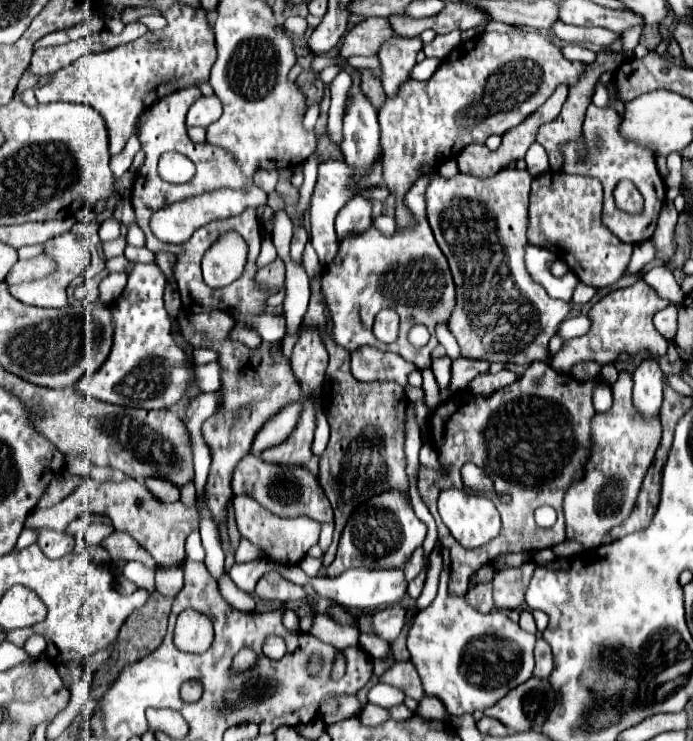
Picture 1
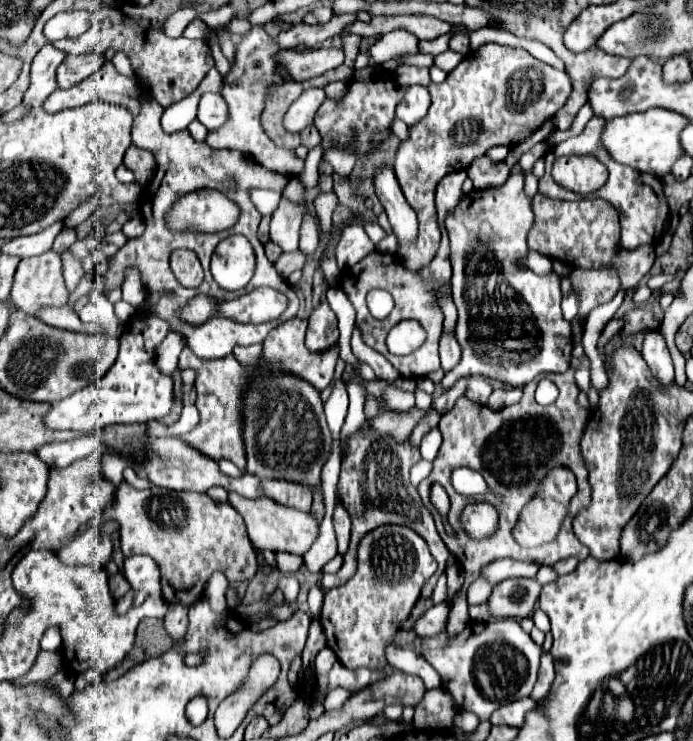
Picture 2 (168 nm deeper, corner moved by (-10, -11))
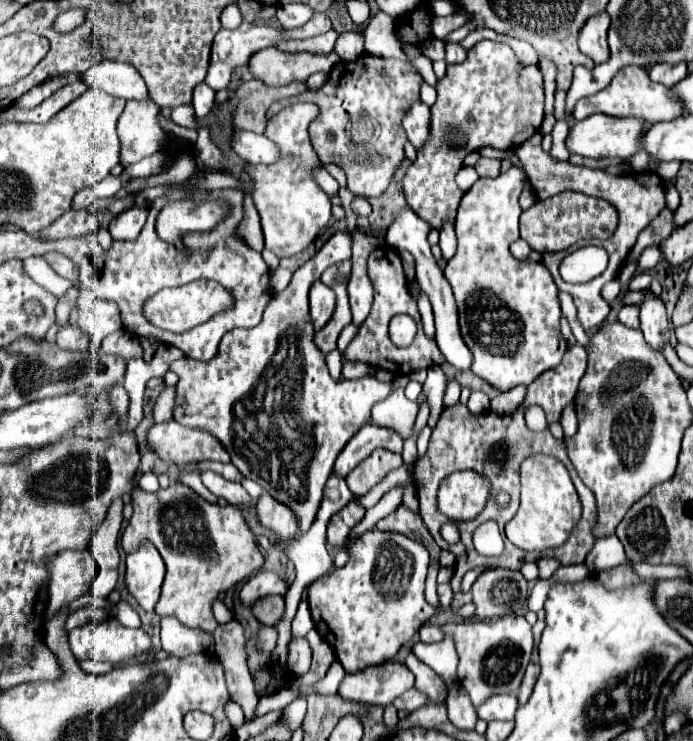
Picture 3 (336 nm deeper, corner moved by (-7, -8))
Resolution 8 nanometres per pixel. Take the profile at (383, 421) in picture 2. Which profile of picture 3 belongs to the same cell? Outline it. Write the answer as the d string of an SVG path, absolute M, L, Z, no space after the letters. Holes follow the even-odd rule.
M373 423L363 425L363 429L359 429L359 433L339 453L335 467L333 467L333 475L347 477L347 473L351 469L355 469L367 455L373 453L373 449L379 449L379 447L389 449L393 453L401 453L403 451L403 439L391 429L377 427Z

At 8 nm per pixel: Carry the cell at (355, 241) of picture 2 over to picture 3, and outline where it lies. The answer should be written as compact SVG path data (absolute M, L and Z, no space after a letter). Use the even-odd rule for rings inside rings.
M335 233L317 253L315 257L311 257L305 265L301 265L295 273L293 273L293 279L289 283L289 287L285 291L279 291L279 293L273 293L265 313L263 313L263 321L253 327L253 329L231 329L219 343L219 349L217 349L217 355L209 361L197 361L197 359L189 359L189 357L183 357L183 359L177 359L169 365L171 371L175 371L179 375L179 383L177 383L177 397L175 397L175 407L173 407L173 419L187 427L187 429L203 429L207 433L211 433L213 437L219 439L219 443L227 449L227 453L231 455L231 463L247 477L247 479L253 479L257 481L273 499L277 499L279 503L287 505L293 515L297 517L299 521L299 533L307 533L307 529L311 527L311 521L315 519L315 513L319 509L319 501L323 497L323 487L325 487L325 481L329 479L331 471L333 471L333 463L335 463L335 457L341 453L341 449L347 445L347 441L365 425L369 423L371 419L371 409L375 403L383 401L389 397L391 389L393 389L393 383L397 377L393 377L391 381L383 383L383 381L377 381L375 377L365 377L365 379L341 379L341 381L333 381L333 377L329 375L327 371L327 365L325 365L325 355L321 353L319 347L315 347L313 343L313 335L315 335L315 329L311 325L311 317L309 317L309 287L313 285L313 281L317 281L321 277L321 273L329 267L329 265L335 265L335 263L341 263L345 259L351 259L351 235L349 233Z

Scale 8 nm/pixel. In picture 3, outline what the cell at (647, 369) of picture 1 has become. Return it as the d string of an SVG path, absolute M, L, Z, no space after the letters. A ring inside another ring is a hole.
M647 297L641 303L641 331L651 349L661 351L669 341L669 321L665 315L665 303L659 297Z

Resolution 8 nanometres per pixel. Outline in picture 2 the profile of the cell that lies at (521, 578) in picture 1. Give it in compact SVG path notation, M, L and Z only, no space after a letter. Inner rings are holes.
M510 578L494 586L488 600L496 618L526 618L534 612L542 586L534 578Z

